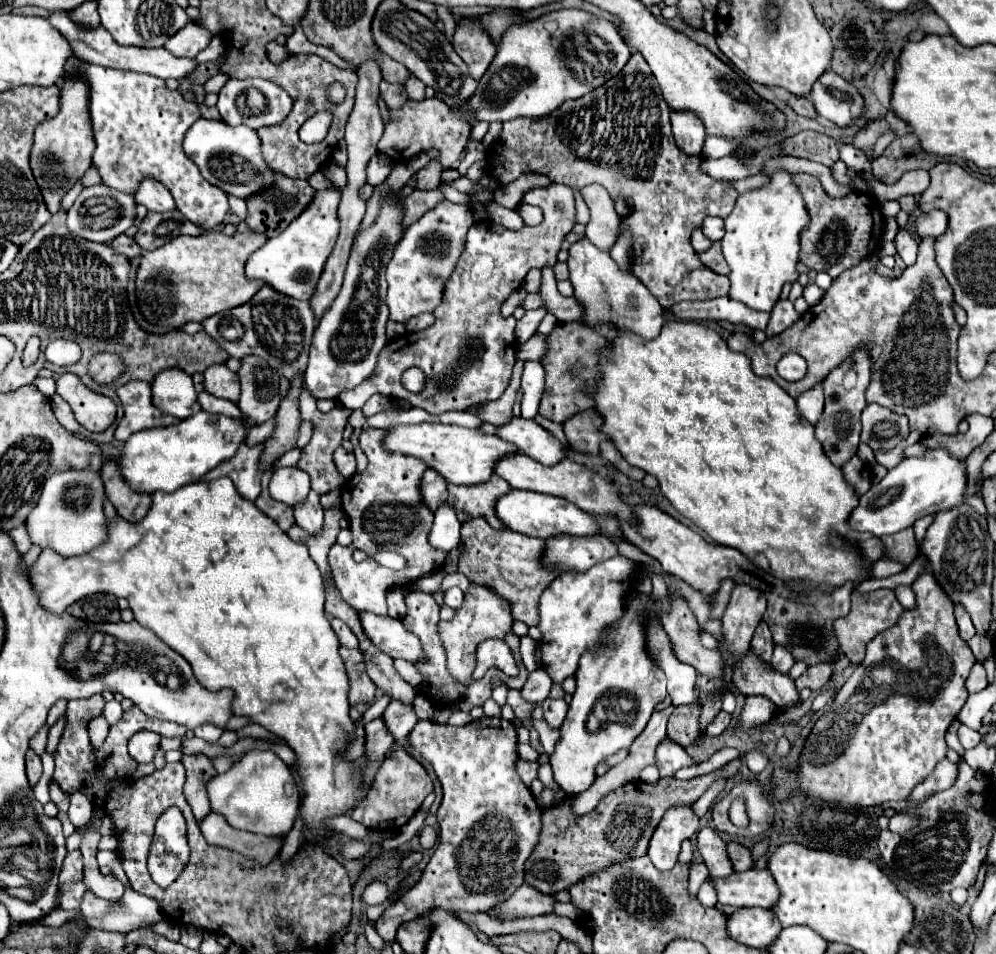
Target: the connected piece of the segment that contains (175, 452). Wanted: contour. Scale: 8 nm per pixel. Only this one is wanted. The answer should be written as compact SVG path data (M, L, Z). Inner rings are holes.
M199 410L195 416L189 416L187 420L181 420L173 426L135 432L125 442L119 460L123 476L129 482L129 486L137 492L173 492L189 482L201 480L213 466L221 464L223 460L229 460L253 426L257 424L251 422L249 416L231 418Z

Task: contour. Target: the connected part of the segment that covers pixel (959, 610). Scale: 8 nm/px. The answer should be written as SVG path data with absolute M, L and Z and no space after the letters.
M955 606L955 620L959 626L959 634L963 640L971 640L975 636L975 626L969 618L969 614L963 610L963 606Z

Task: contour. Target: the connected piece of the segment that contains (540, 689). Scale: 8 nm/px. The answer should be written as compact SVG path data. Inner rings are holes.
M539 668L539 672L531 672L521 694L527 702L535 704L535 702L543 702L549 692L551 692L551 686L553 686L553 680L547 676L547 672L543 668Z

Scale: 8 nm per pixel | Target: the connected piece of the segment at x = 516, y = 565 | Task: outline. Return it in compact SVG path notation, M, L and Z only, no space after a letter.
M483 518L465 520L461 526L461 546L459 546L459 572L465 574L475 584L489 586L491 590L499 592L509 604L511 614L515 620L525 622L527 626L535 626L537 616L537 602L539 594L551 584L559 572L547 572L541 568L539 558L543 552L543 540L523 536L519 532L511 532L509 528L495 530Z

